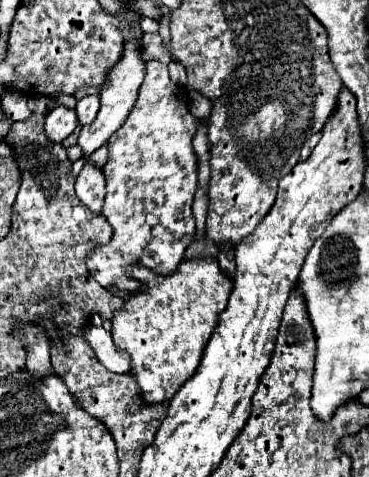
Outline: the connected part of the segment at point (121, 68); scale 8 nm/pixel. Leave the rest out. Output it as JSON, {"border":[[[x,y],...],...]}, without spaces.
{"border":[[[139,41],[125,43],[123,55],[121,55],[119,63],[109,71],[109,75],[105,79],[105,89],[99,95],[101,97],[101,107],[99,107],[97,119],[91,125],[81,127],[77,145],[83,151],[83,159],[89,159],[89,155],[95,149],[99,149],[103,143],[107,143],[107,139],[125,123],[125,119],[127,119],[133,103],[137,101],[137,91],[139,91],[139,85],[143,81],[143,75],[145,75],[145,65],[143,65],[143,59],[139,57]]]}

